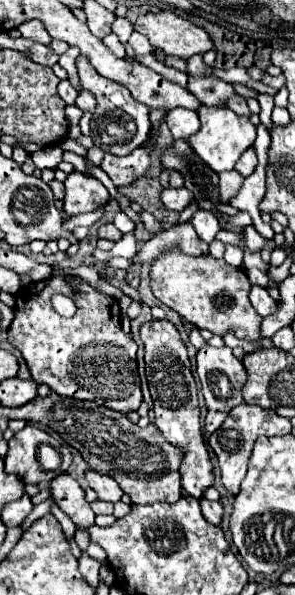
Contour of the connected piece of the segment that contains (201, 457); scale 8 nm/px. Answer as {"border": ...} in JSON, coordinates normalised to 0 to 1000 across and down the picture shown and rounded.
{"border":[[[502,539],[475,546],[475,570],[488,576],[488,607],[495,607],[495,637],[508,647],[508,661],[522,671],[522,697],[529,718],[549,724],[556,738],[590,751],[624,758],[624,771],[610,782],[617,818],[637,832],[678,839],[685,825],[719,815],[719,778],[685,738],[678,714],[678,684],[671,684],[671,654],[658,634],[644,627],[644,603],[631,580],[610,570],[603,553],[583,539]]]}

